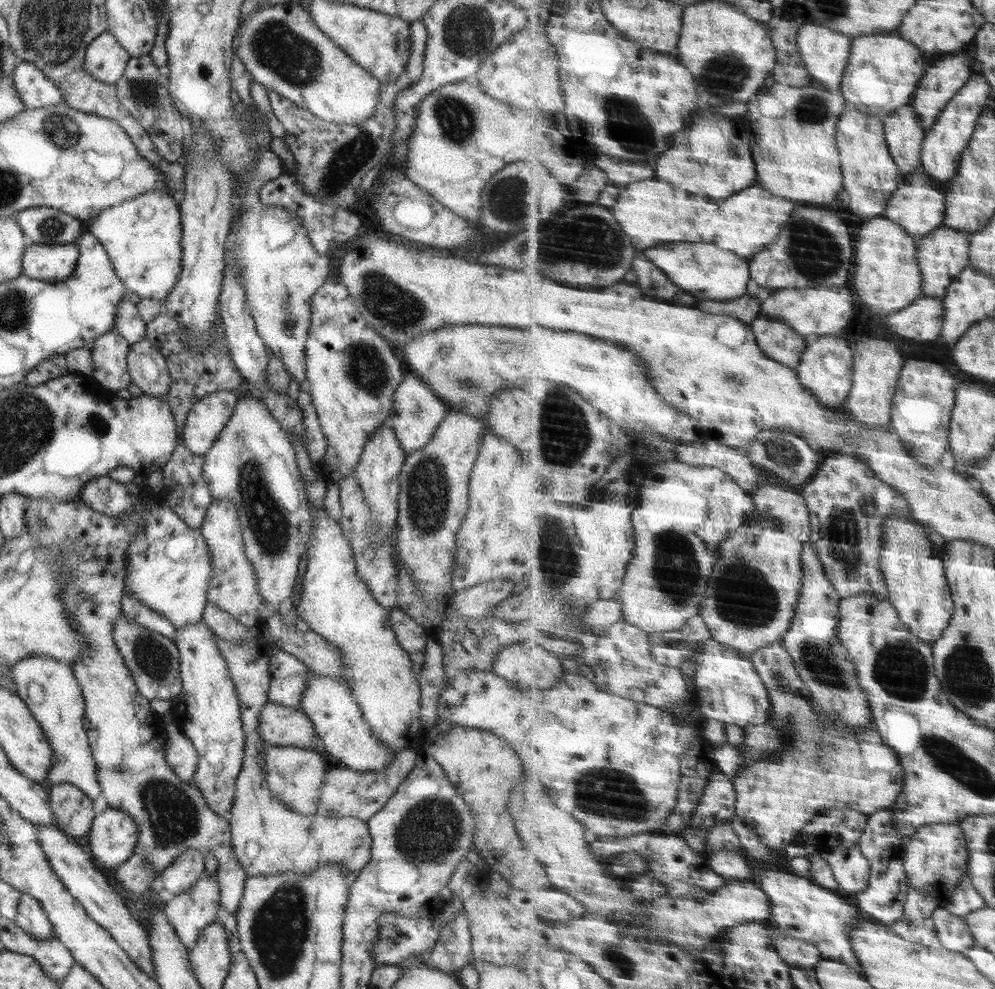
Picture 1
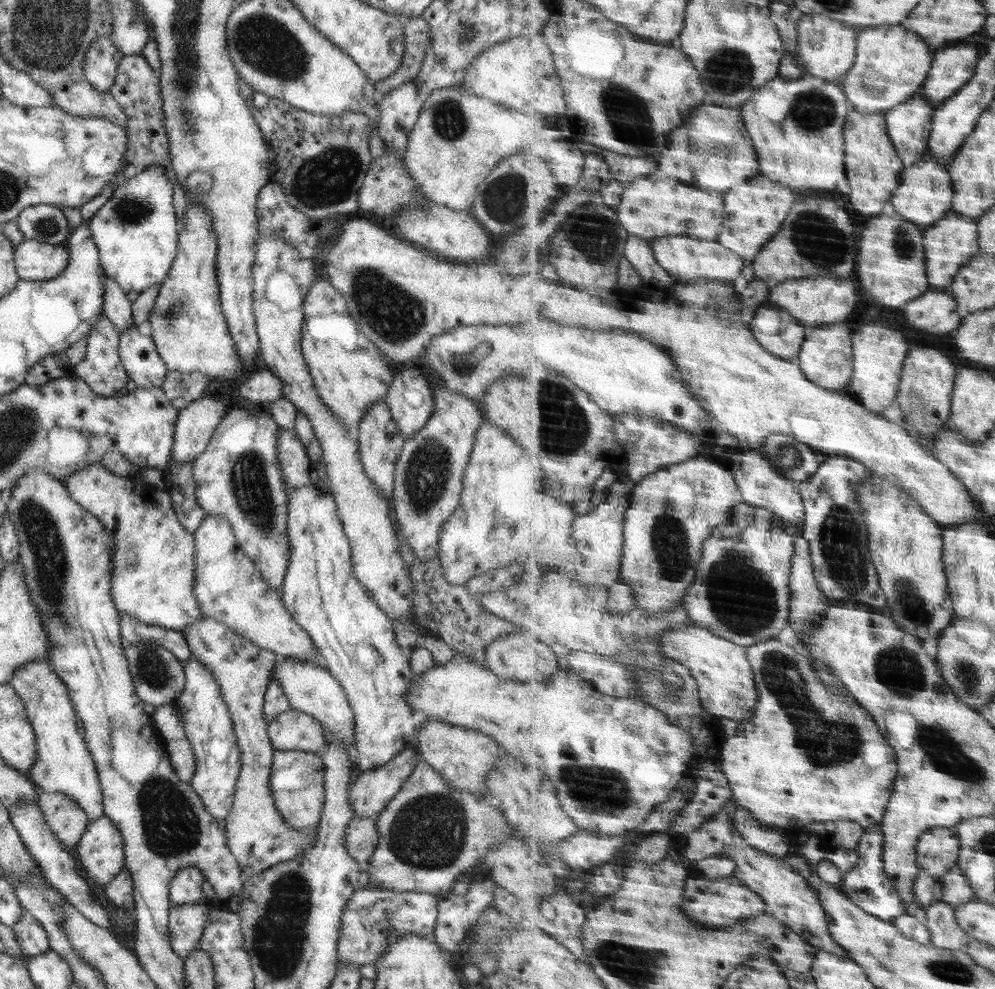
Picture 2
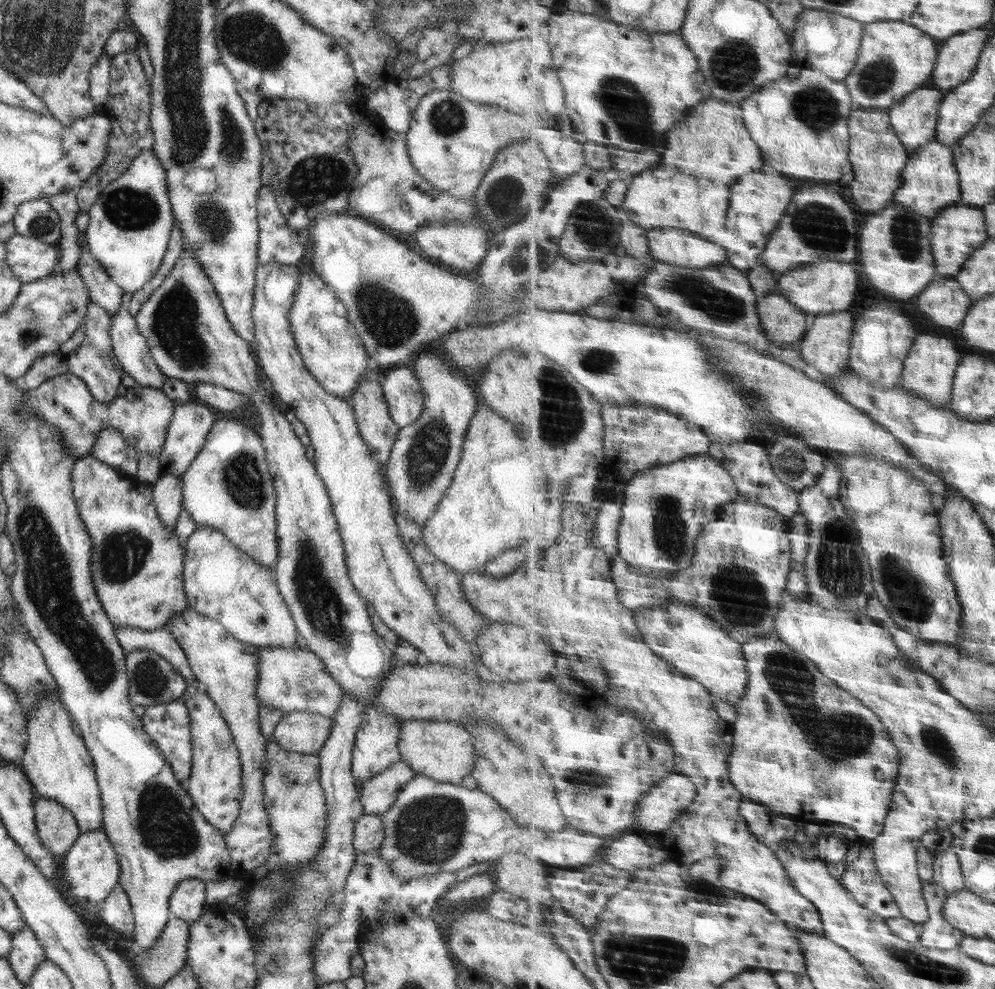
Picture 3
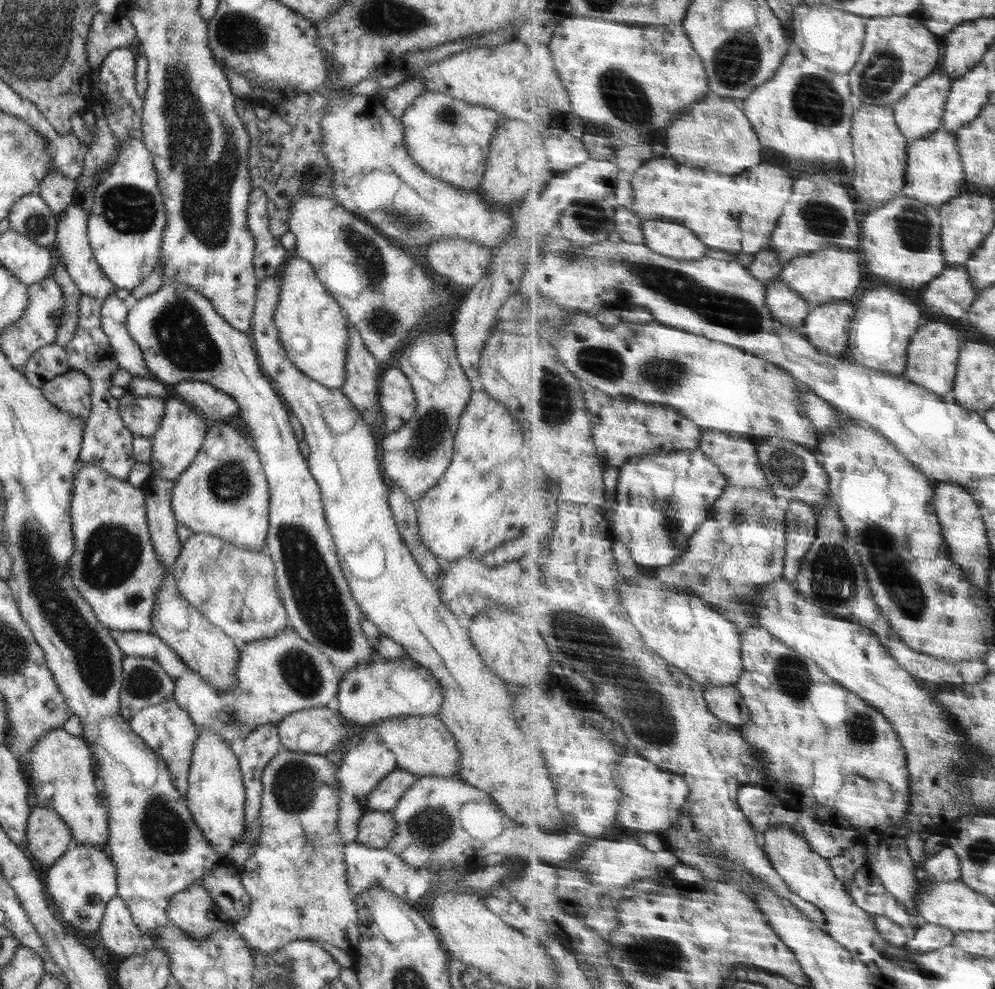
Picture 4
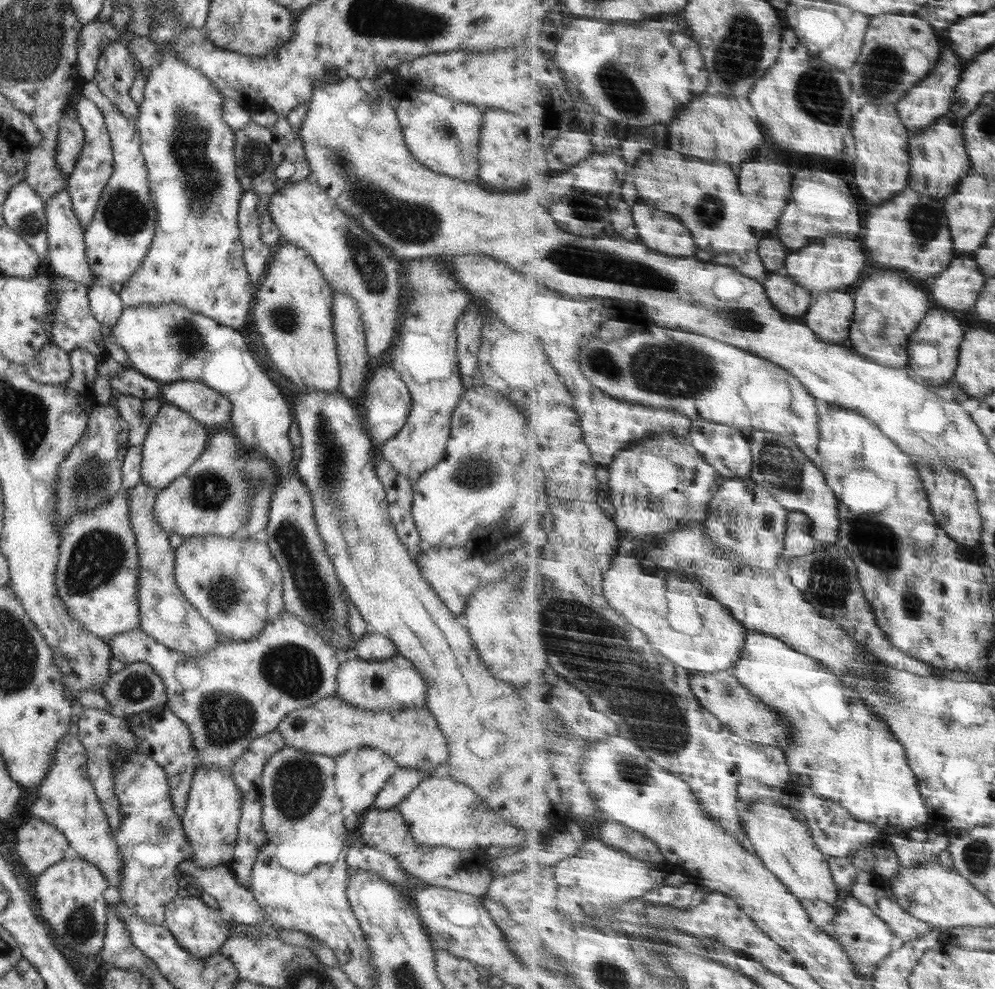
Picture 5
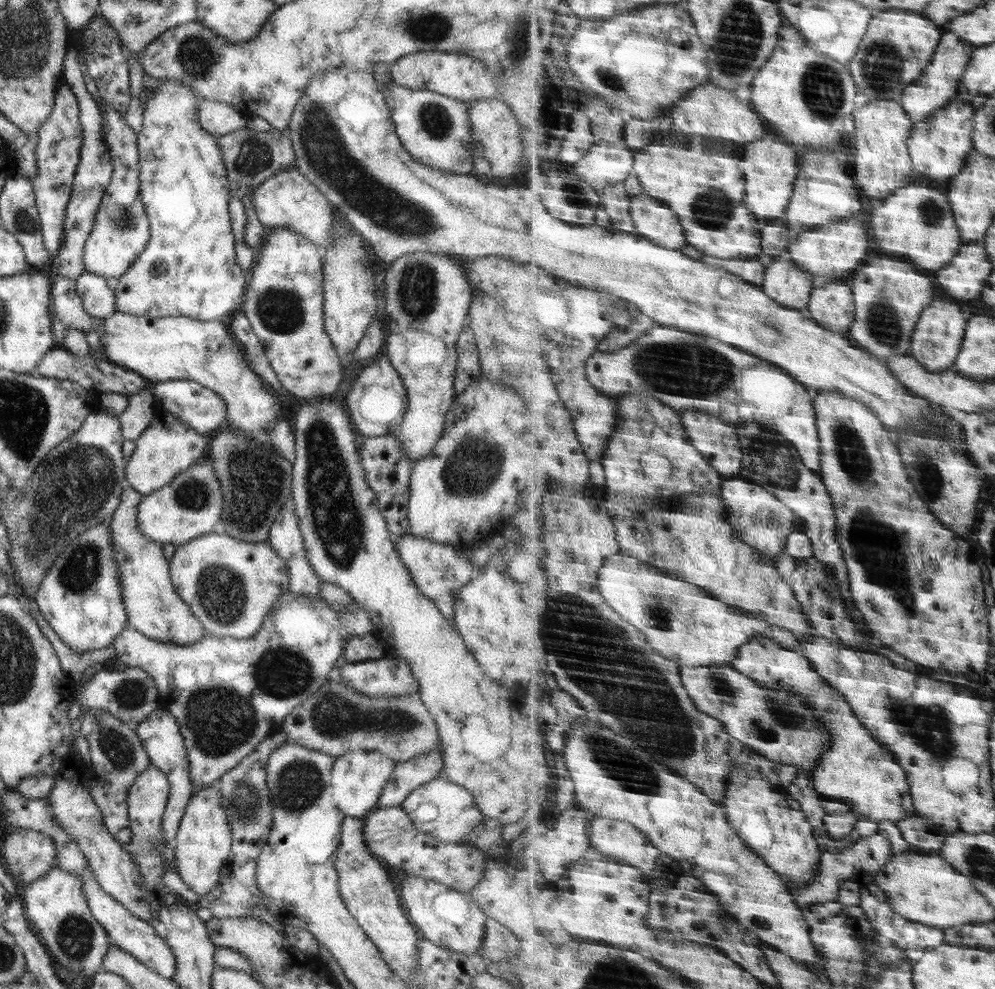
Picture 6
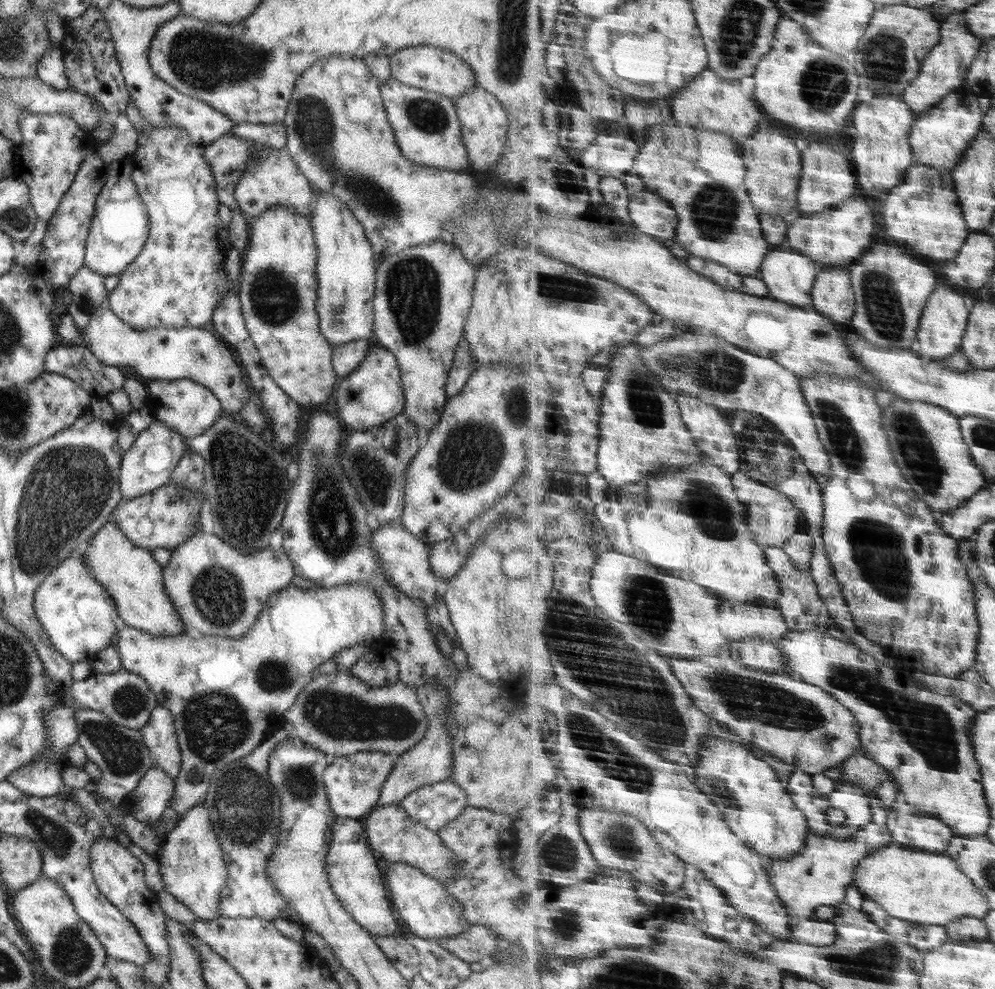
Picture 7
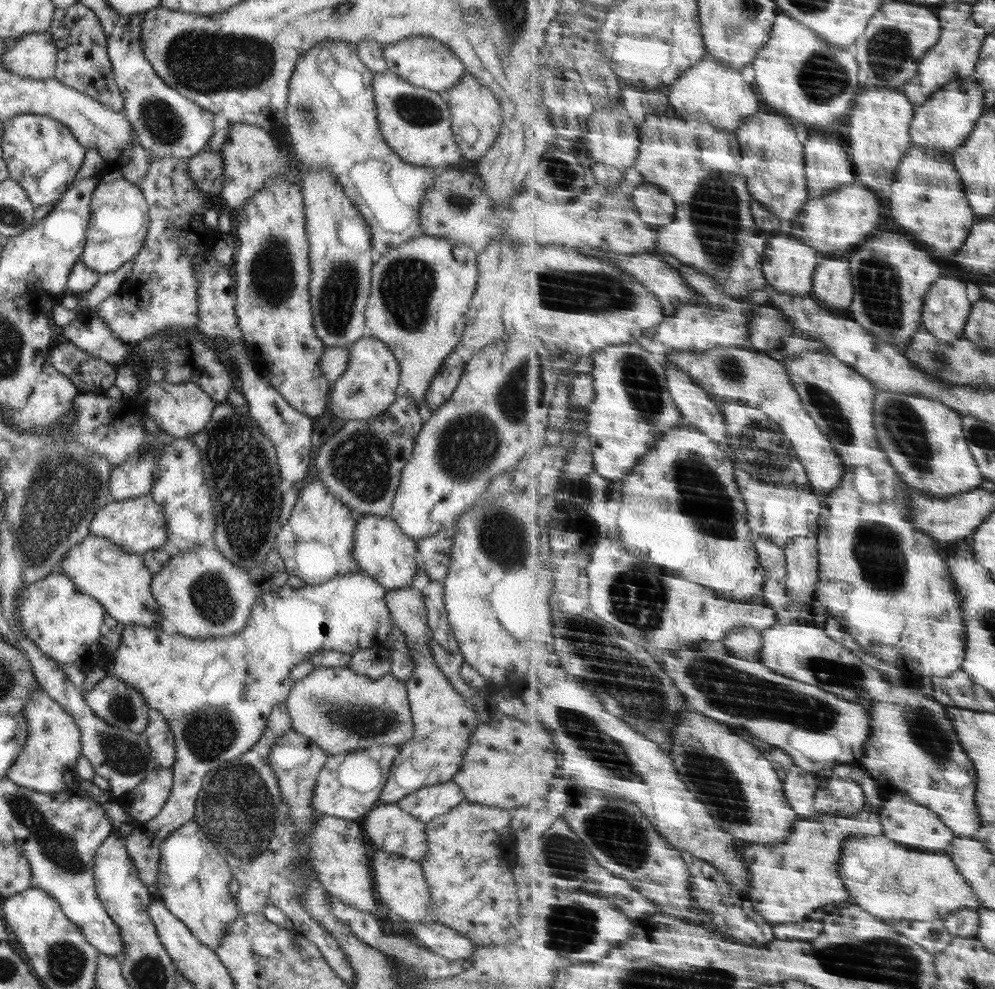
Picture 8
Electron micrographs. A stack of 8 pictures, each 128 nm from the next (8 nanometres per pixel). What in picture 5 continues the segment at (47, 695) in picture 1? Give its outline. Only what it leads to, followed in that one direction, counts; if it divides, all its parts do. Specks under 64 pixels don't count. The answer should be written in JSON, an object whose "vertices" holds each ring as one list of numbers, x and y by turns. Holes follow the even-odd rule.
{"vertices":[[66,733,54,748,51,766,38,783,33,804,27,811,32,817,54,826,66,839,77,856,96,866,109,888,120,885,122,858,105,813,99,806,93,787,86,778,86,750,76,735]]}

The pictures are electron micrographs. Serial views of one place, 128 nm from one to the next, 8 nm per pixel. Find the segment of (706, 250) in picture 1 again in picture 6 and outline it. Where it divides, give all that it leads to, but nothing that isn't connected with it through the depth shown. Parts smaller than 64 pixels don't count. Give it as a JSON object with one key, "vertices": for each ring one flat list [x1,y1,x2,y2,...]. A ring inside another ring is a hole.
{"vertices":[[647,194,631,198,631,217,637,224,637,234,658,245,681,250,688,245,684,226,676,212,663,201]]}

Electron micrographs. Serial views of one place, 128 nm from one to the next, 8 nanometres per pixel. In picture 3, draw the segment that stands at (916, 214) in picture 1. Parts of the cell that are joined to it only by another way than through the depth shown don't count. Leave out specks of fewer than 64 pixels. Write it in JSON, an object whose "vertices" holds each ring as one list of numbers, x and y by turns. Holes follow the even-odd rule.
{"vertices":[[935,138,909,154,908,165,903,172,903,183,896,192,894,202,911,207,917,214,934,221,943,209,958,204,962,197,960,172,956,167,956,156,951,147,945,146]]}

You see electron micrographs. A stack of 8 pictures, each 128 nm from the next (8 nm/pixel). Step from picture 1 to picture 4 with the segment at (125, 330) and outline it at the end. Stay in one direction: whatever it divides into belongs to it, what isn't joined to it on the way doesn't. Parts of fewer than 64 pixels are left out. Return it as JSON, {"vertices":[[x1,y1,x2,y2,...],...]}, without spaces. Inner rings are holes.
{"vertices":[[74,203,68,204,65,212,61,212,56,218,55,238,51,244,54,263,61,261,69,278,73,280,76,287,87,296,101,299,113,293,114,284,107,280,99,265,93,258,89,248,86,235,86,222,88,214,79,209]]}

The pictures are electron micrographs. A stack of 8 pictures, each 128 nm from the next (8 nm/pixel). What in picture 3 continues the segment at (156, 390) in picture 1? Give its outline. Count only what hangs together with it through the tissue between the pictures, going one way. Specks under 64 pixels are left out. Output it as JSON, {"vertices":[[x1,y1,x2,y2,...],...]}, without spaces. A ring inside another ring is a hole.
{"vertices":[[121,304,120,309,117,309,116,313,110,316,108,333,112,353,119,361,123,372,141,386,160,389,163,382,165,382,166,376,157,368,157,365,150,357,145,339,137,332,135,319,129,315,125,304]]}

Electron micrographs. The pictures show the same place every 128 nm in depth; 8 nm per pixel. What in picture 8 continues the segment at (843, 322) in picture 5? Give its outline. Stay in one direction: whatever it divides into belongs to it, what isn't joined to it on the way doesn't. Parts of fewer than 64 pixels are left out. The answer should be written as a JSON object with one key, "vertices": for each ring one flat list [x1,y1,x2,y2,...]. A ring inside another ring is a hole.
{"vertices":[[829,256,814,274,813,296,837,312,849,314,856,293,849,260]]}

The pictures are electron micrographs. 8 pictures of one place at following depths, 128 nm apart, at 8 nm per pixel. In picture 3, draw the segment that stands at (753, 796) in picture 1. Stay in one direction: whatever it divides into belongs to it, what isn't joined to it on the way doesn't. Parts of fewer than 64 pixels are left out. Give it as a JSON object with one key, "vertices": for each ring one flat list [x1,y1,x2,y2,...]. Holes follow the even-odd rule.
{"vertices":[[767,633,766,635,760,637,753,637,750,641,743,643,744,647,744,655,746,661,748,662,748,689,745,693,745,698,741,700,740,703,736,704,738,719,733,723,734,727,734,749,732,752,732,756,730,756,729,760,729,774,732,778,733,784,737,787,737,790,742,792,743,797,749,797,751,800,754,800,758,803,763,803,765,806,768,806,771,810,775,812,791,816,791,818,799,821,803,821,806,823,818,822,818,821,827,821,829,823,841,823,851,828,854,828,862,840,864,839,874,839,877,838,881,833,884,832,886,819,888,818,889,811,892,809,894,791,896,790,896,784,898,781,898,777,900,776,900,766,901,766,901,758,900,752,896,747,896,744,892,741,892,736,889,734,888,728,884,725,884,722,881,722,880,716,874,711,871,710,868,706,865,706,865,703,861,703,859,698,855,698,852,696,850,692,847,692,844,688,841,688,832,678,825,676,820,670,819,667,811,660,809,657,806,657,804,654,797,652,790,644,783,642,777,634]]}

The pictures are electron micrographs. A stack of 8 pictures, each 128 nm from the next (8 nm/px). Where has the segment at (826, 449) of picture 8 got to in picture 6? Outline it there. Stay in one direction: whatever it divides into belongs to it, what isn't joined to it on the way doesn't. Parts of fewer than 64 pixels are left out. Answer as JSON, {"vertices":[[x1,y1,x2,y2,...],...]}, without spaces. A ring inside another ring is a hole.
{"vertices":[[657,326,621,350,598,350,586,368,589,382,602,394,645,391,676,411,697,409,734,426,751,422,771,426,781,437,788,437,805,466,817,472,822,467,813,404,816,393,774,362,749,351,704,334]]}

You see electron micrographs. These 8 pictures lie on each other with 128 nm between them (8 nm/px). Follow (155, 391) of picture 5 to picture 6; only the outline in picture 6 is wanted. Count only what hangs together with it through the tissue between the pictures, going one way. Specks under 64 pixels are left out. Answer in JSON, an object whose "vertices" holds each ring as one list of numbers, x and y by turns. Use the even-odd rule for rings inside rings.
{"vertices":[[53,346,49,349,36,364,35,372,45,378,71,381,82,386,85,390,95,390,99,393,109,391,122,395,132,395,138,390,148,390,151,384,136,372,108,363,103,357,91,354,84,359,78,359,61,346]]}

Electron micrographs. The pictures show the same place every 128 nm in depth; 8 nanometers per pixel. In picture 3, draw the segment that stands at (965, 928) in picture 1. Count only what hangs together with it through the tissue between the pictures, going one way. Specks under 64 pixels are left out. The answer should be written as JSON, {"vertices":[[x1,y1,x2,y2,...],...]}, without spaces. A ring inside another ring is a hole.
{"vertices":[[934,880,924,884,924,896,929,908,929,921,921,924,920,943,925,948,951,950,959,948,965,934,945,921,943,904,948,892]]}

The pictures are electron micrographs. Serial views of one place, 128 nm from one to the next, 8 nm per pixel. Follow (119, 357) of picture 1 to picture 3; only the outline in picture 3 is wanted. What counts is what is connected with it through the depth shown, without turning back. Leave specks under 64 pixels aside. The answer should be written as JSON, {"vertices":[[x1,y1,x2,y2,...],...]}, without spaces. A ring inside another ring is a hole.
{"vertices":[[89,301,86,304,84,325,85,332,81,344,65,357,66,370,83,381,89,394,97,402,111,402,116,397,115,394,117,392,115,390,120,384,119,381,121,380,120,376,123,374,123,369,112,353,108,333,110,316,100,306]]}

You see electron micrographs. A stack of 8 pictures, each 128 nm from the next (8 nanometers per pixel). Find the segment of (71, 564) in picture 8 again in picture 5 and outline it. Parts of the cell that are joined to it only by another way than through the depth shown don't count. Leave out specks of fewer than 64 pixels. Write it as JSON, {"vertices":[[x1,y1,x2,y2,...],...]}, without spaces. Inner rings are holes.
{"vertices":[[139,483,127,489,129,526,137,547,138,587,136,599,138,604,138,627,155,642,169,647,185,656,197,656,208,653,221,642,221,636,207,624,201,615,183,598,174,581,174,550,171,549,169,533,160,528,154,520,152,508,158,493,145,484]]}

